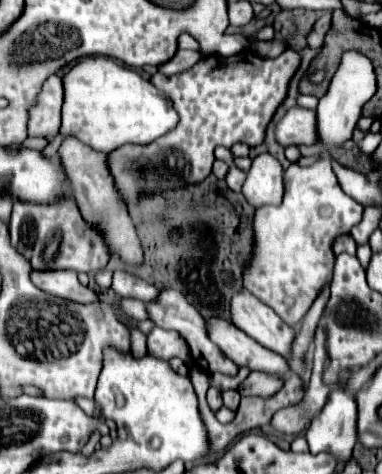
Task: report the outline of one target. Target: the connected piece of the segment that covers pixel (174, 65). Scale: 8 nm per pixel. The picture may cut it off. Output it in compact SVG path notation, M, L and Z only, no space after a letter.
M178 49L172 60L159 66L158 70L162 74L178 74L178 72L194 66L198 62L198 58L202 58L202 54L198 51Z

